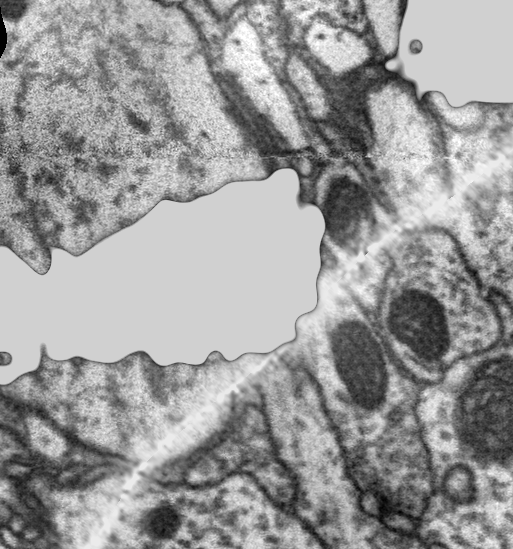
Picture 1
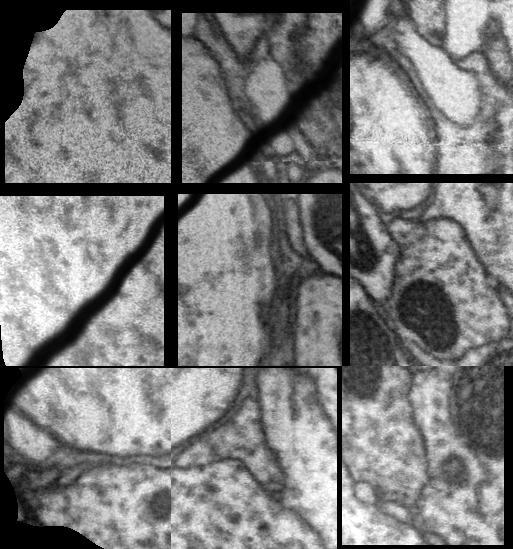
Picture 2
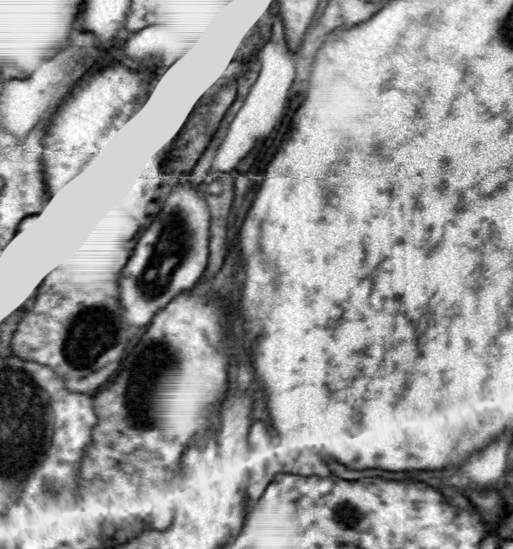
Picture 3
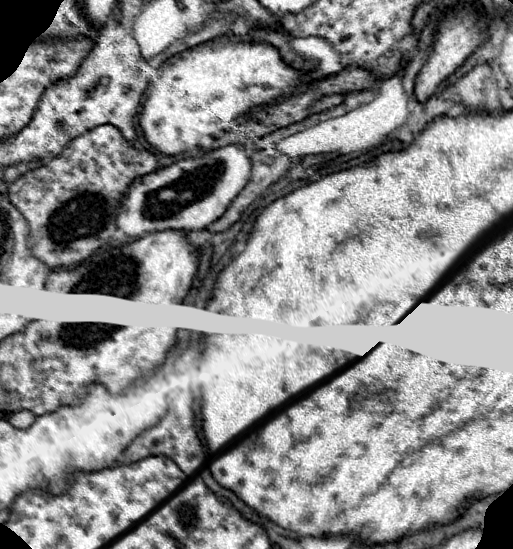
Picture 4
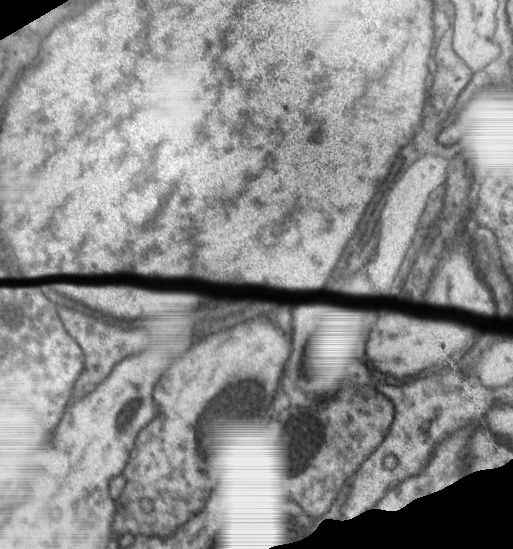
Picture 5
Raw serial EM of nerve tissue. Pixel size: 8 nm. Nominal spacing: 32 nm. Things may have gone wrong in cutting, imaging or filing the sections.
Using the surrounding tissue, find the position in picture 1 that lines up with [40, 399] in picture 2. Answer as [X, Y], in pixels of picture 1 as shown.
[62, 407]

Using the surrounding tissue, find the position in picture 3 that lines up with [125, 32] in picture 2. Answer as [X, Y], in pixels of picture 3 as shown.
[410, 28]

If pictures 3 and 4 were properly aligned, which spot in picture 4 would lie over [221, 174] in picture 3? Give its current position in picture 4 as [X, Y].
[285, 154]

